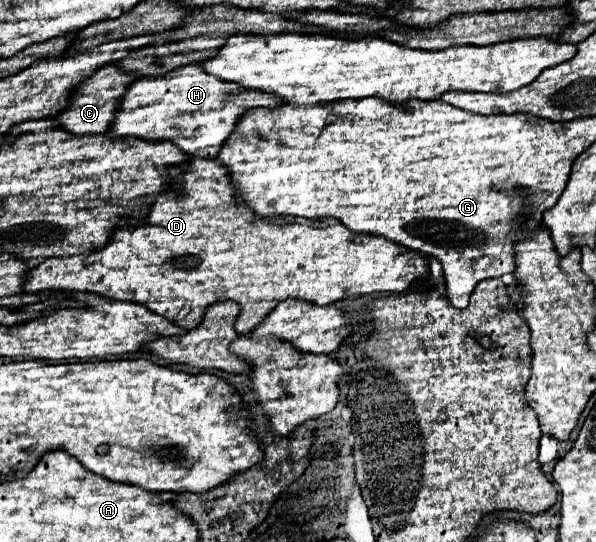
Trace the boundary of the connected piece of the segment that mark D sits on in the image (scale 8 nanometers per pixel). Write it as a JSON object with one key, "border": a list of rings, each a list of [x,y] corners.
{"border":[[[188,159],[184,165],[172,165],[168,167],[170,171],[170,185],[164,193],[160,193],[152,205],[152,209],[148,211],[148,217],[144,219],[120,219],[120,223],[132,223],[132,225],[118,225],[116,231],[110,235],[108,243],[88,255],[78,255],[78,257],[50,257],[44,259],[44,263],[40,263],[38,267],[30,269],[24,275],[22,281],[22,289],[26,293],[36,293],[36,291],[46,291],[46,289],[60,289],[60,291],[90,291],[90,293],[98,293],[104,295],[108,299],[118,299],[118,301],[132,301],[132,303],[140,303],[146,309],[150,309],[152,313],[158,315],[166,315],[166,319],[182,329],[190,329],[196,327],[200,323],[200,317],[204,313],[204,309],[216,301],[236,301],[240,305],[240,315],[236,317],[234,323],[234,331],[236,333],[248,333],[256,327],[256,323],[260,323],[268,311],[272,311],[276,307],[276,303],[286,301],[286,299],[304,299],[310,303],[320,303],[320,305],[330,305],[338,299],[346,299],[346,297],[360,297],[360,295],[368,295],[368,293],[380,293],[380,291],[390,291],[390,293],[402,293],[410,287],[410,283],[418,277],[422,277],[428,271],[428,261],[422,253],[412,251],[408,247],[402,247],[398,243],[392,243],[388,239],[382,237],[370,237],[370,235],[362,235],[362,233],[352,233],[350,229],[346,229],[340,221],[324,217],[324,219],[304,219],[304,217],[258,217],[254,215],[248,207],[242,207],[236,203],[234,199],[234,191],[230,187],[230,179],[228,179],[228,169],[222,167],[222,163],[214,163],[214,159]]]}

